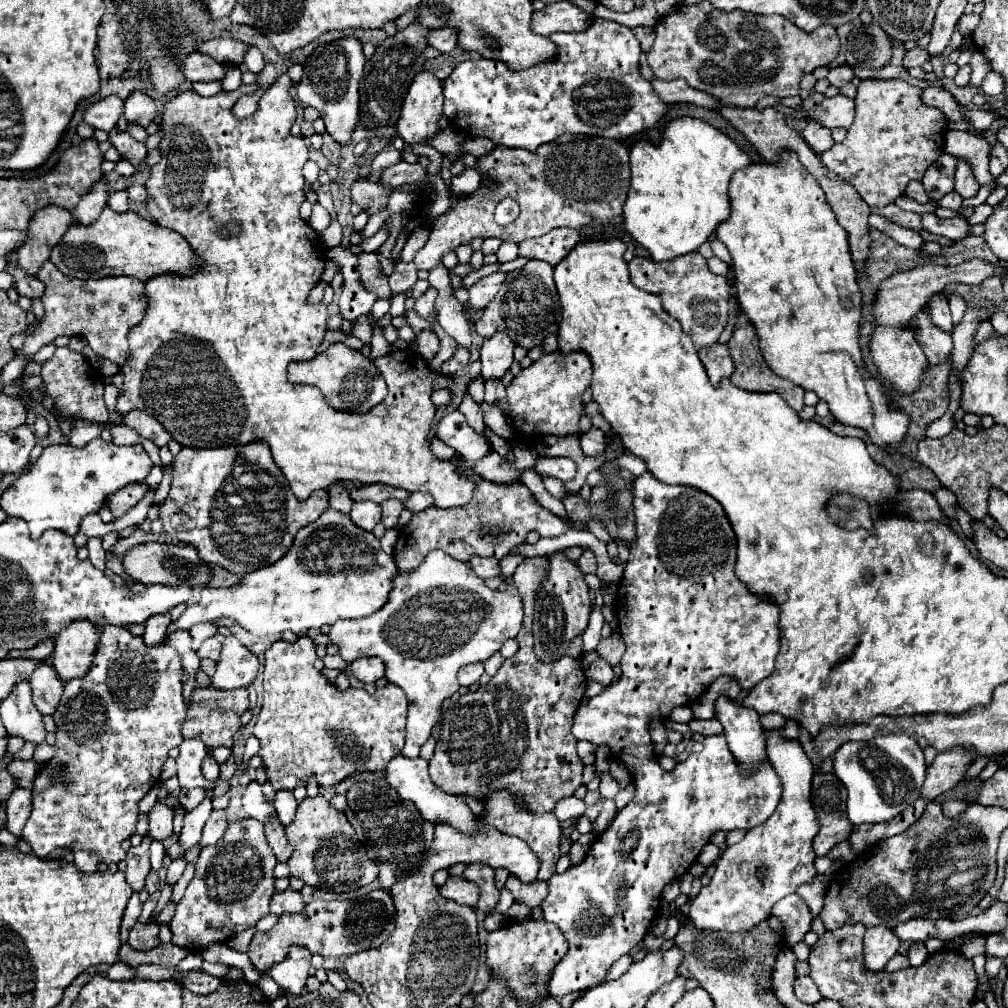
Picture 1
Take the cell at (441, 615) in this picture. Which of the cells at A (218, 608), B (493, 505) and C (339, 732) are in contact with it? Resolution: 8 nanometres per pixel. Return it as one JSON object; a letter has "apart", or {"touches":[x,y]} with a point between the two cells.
{"A":{"touches":[375,611]},"B":{"touches":[425,557]},"C":{"touches":[406,711]}}

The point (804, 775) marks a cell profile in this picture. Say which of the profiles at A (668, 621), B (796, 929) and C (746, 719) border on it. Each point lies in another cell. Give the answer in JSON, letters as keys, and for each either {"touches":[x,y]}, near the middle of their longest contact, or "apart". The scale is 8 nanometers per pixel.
{"A":{"touches":[779,799]},"B":{"touches":[779,901]},"C":{"touches":[765,744]}}

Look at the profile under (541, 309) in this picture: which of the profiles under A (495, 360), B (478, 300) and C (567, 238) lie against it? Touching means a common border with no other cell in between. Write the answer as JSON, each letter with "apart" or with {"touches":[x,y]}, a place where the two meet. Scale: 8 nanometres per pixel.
{"A":{"touches":[504,333]},"B":{"touches":[496,294]},"C":{"touches":[542,260]}}

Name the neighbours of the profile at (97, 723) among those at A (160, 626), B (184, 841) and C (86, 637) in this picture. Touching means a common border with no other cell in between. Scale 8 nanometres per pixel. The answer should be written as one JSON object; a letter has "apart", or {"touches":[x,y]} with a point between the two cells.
{"A":{"touches":[151,644]},"B":"apart","C":{"touches":[91,660]}}

